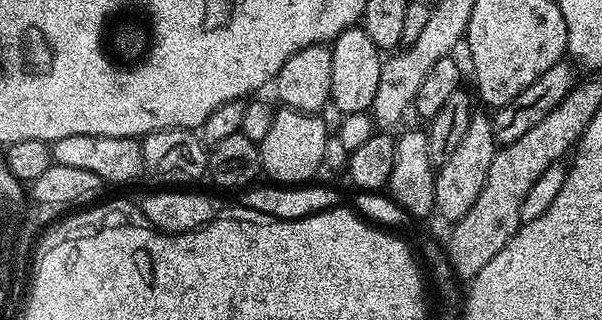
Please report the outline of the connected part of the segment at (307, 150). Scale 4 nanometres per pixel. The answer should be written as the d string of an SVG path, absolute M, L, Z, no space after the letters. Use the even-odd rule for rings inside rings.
M279 108L272 119L268 135L260 142L262 171L271 182L279 185L300 185L309 182L323 168L324 147L328 130L321 116Z

